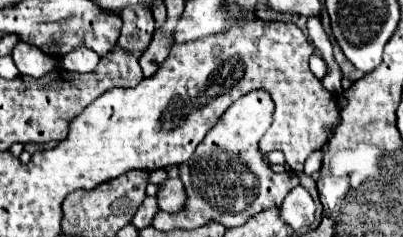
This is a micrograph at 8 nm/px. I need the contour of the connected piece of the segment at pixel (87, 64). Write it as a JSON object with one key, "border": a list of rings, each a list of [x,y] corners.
{"border":[[[79,47],[77,51],[71,51],[69,55],[63,57],[63,67],[69,71],[77,71],[77,73],[93,71],[93,67],[97,67],[97,63],[99,63],[99,55],[85,47]]]}

